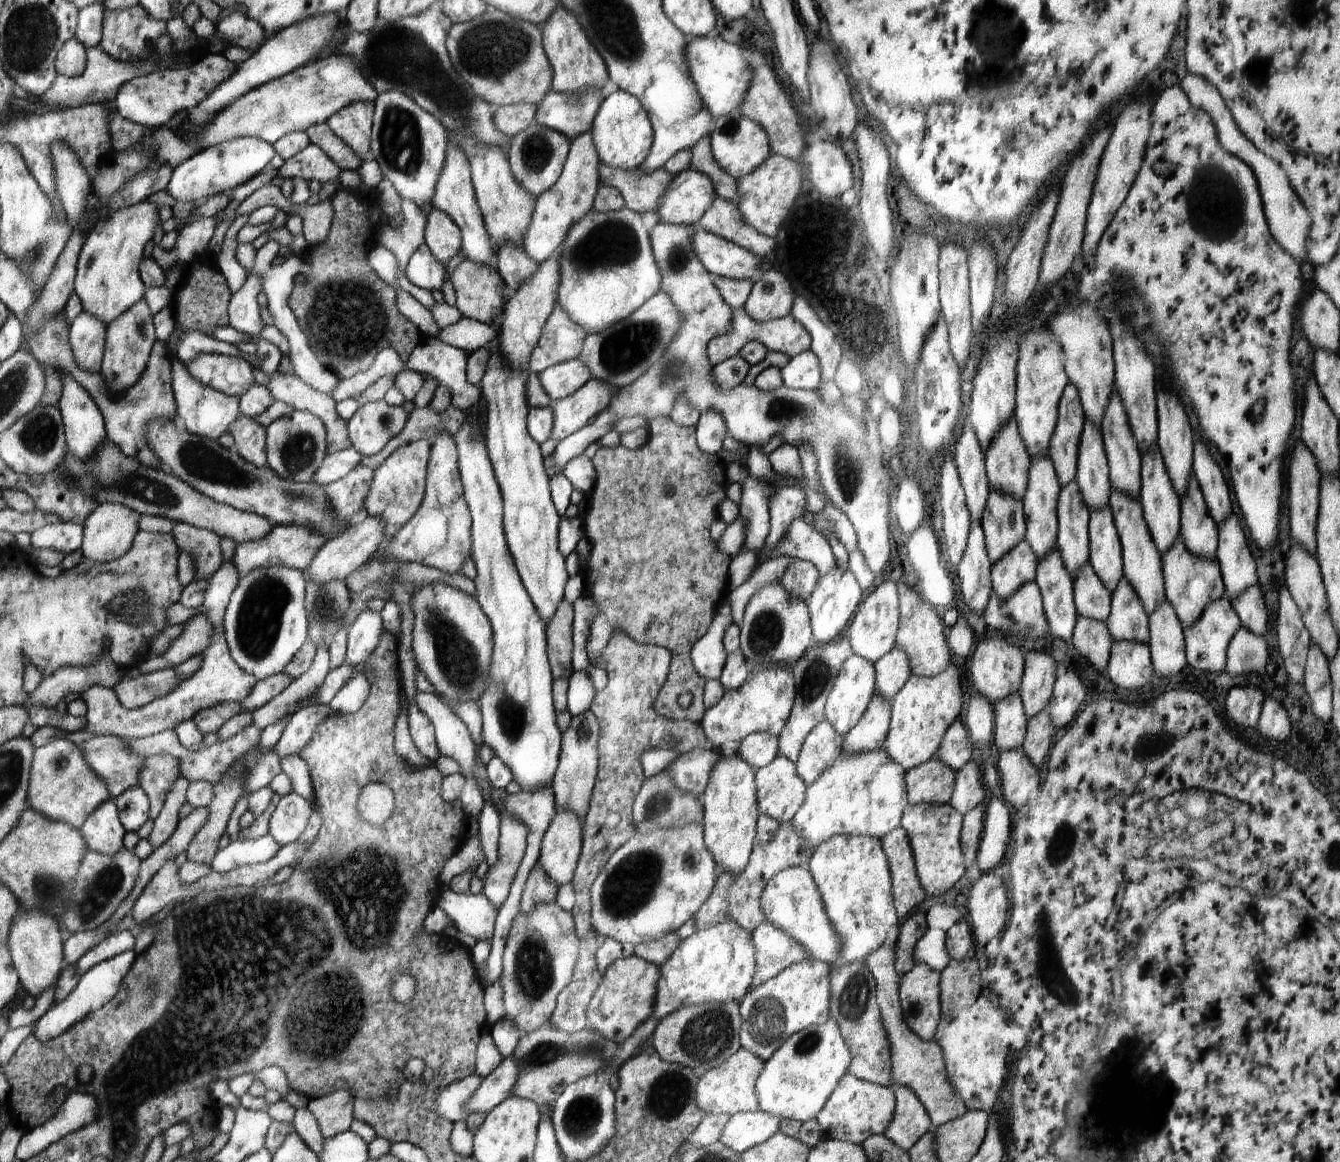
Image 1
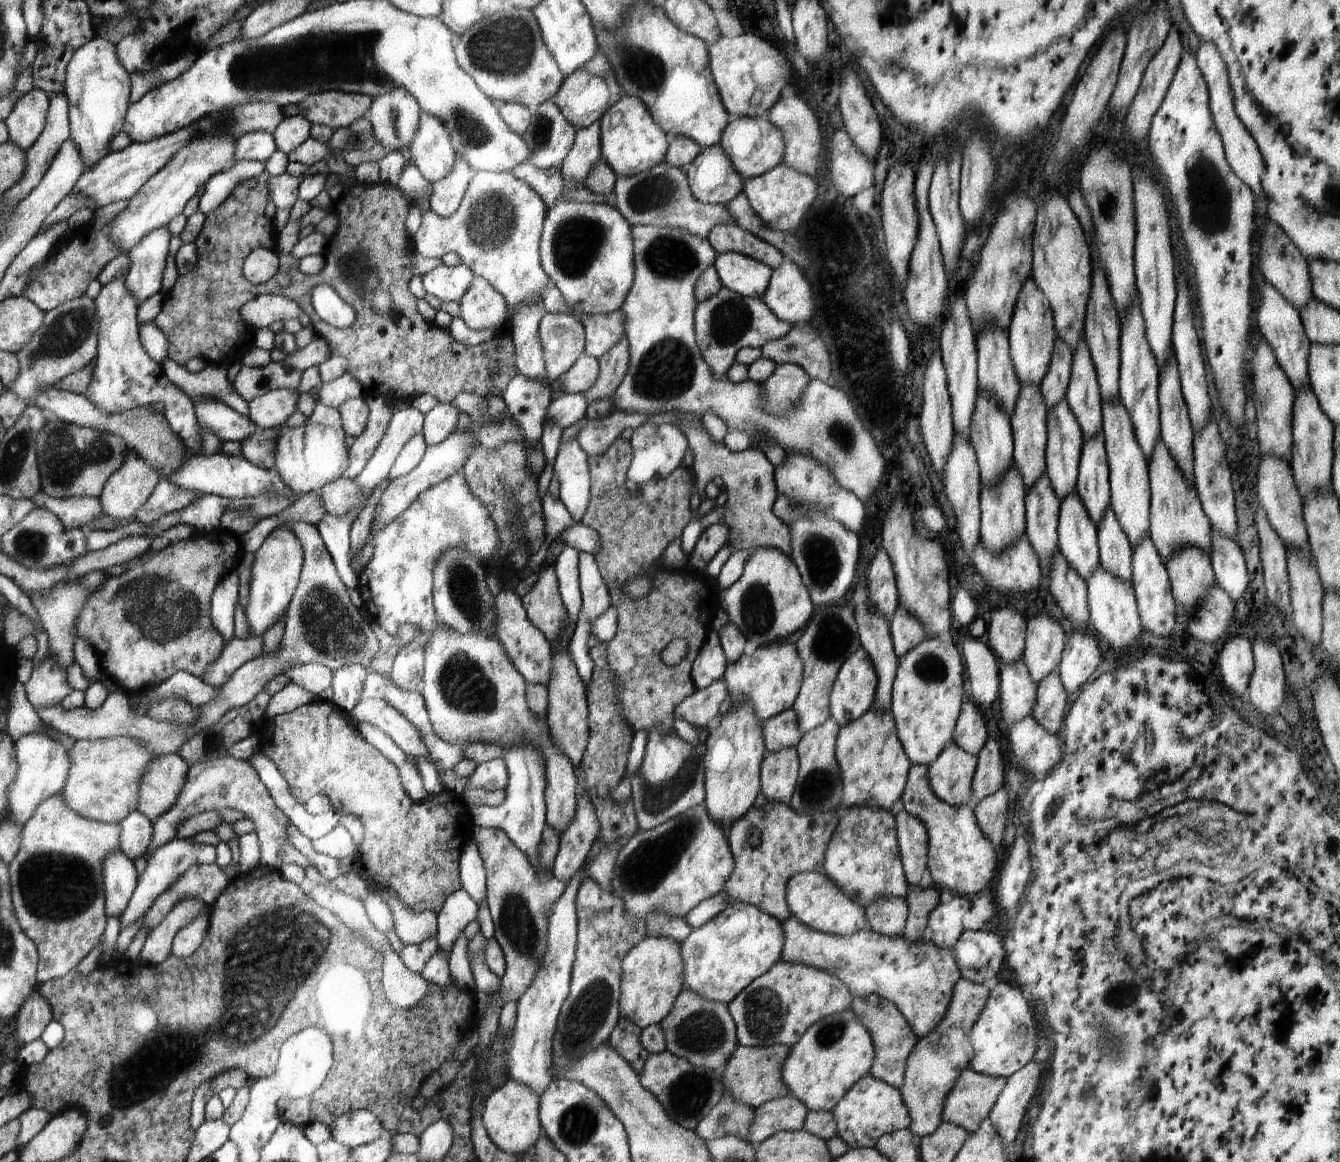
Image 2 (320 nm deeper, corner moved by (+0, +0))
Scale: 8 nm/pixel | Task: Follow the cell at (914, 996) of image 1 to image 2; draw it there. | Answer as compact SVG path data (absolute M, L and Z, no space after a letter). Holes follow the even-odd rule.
M795 916L781 922L786 934L782 961L806 963L837 975L852 989L854 998L880 994L898 1007L918 1037L934 1032L946 1017L961 973L950 949L922 939L909 942L903 934L889 937L872 929L850 936L825 933L806 926Z

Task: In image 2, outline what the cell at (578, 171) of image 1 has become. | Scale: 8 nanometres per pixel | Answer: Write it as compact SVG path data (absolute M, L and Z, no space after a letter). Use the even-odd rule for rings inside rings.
M593 122L586 128L579 128L577 140L573 149L561 165L560 170L563 179L568 184L583 184L583 180L589 176L590 169L604 156L601 146L601 122Z

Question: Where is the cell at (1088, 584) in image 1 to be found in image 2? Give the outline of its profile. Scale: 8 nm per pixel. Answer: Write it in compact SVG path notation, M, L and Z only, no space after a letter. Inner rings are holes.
M1074 488L1061 500L1057 528L1059 551L1084 580L1101 564L1097 528L1086 509Z

